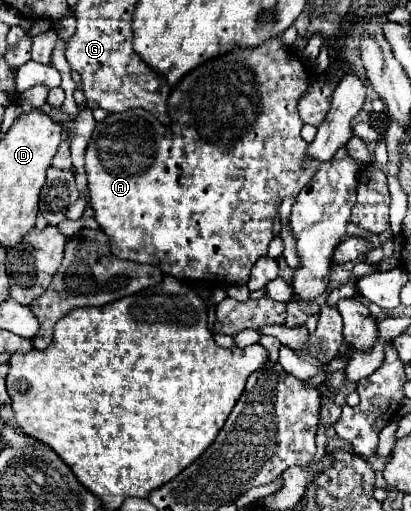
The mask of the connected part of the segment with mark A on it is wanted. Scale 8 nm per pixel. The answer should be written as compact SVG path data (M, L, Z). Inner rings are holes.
M279 38L267 40L267 44L253 48L253 50L241 50L235 48L227 56L219 56L215 60L205 62L203 66L195 68L191 74L187 74L171 92L169 96L169 118L171 124L161 126L151 114L145 110L127 110L121 114L109 114L105 120L97 122L89 146L85 150L85 172L89 180L89 196L91 196L91 208L93 218L97 220L99 228L109 236L111 252L117 258L139 262L139 264L157 264L165 274L175 276L177 280L213 280L219 284L245 284L249 280L249 272L253 264L267 254L267 246L273 238L273 218L279 200L285 196L297 196L305 184L311 182L311 176L317 172L319 164L311 164L311 160L305 158L307 142L301 140L301 118L297 112L297 102L307 92L311 82L311 70L301 64L301 60L291 60L291 52L281 44ZM307 162L307 168L303 170L301 164Z

